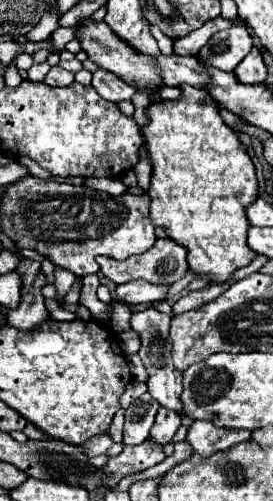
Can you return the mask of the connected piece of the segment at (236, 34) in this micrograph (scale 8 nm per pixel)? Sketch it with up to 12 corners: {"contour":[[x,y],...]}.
{"contour":[[246,26],[216,32],[198,52],[212,68],[234,72],[252,50]]}

